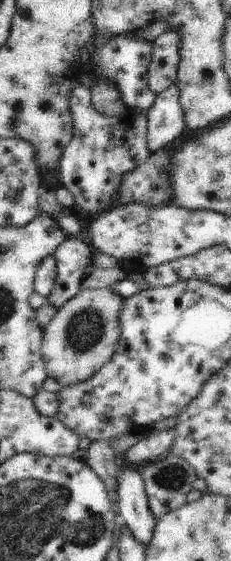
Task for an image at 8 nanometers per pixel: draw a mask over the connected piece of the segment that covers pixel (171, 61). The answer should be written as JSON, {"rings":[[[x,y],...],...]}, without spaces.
{"rings":[[[168,29],[152,44],[150,63],[147,69],[147,84],[152,93],[162,93],[177,78],[180,61],[180,33]]]}

